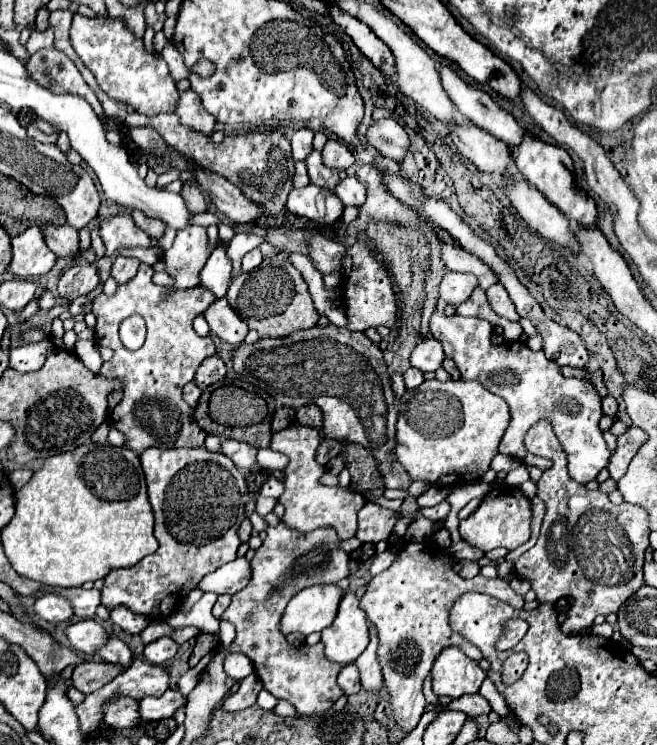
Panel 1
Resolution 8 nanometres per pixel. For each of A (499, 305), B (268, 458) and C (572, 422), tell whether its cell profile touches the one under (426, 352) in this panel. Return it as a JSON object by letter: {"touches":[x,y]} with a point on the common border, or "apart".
{"A":"apart","B":"apart","C":{"touches":[441,345]}}

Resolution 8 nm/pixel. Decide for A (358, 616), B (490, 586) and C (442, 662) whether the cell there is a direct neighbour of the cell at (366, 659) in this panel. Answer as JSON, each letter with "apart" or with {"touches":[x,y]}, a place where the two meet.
{"A":{"touches":[367,644]},"B":{"touches":[377,650]},"C":"apart"}

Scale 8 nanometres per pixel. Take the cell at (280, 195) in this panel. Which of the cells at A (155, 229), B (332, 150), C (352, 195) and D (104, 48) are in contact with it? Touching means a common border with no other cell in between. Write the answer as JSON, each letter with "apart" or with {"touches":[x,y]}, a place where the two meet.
{"A":"apart","B":"apart","C":"apart","D":{"touches":[101,87]}}

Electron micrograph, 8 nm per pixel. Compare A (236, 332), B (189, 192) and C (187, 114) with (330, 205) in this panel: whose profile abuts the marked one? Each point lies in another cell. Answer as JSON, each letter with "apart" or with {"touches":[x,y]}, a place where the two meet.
{"A":"apart","B":"apart","C":"apart"}

